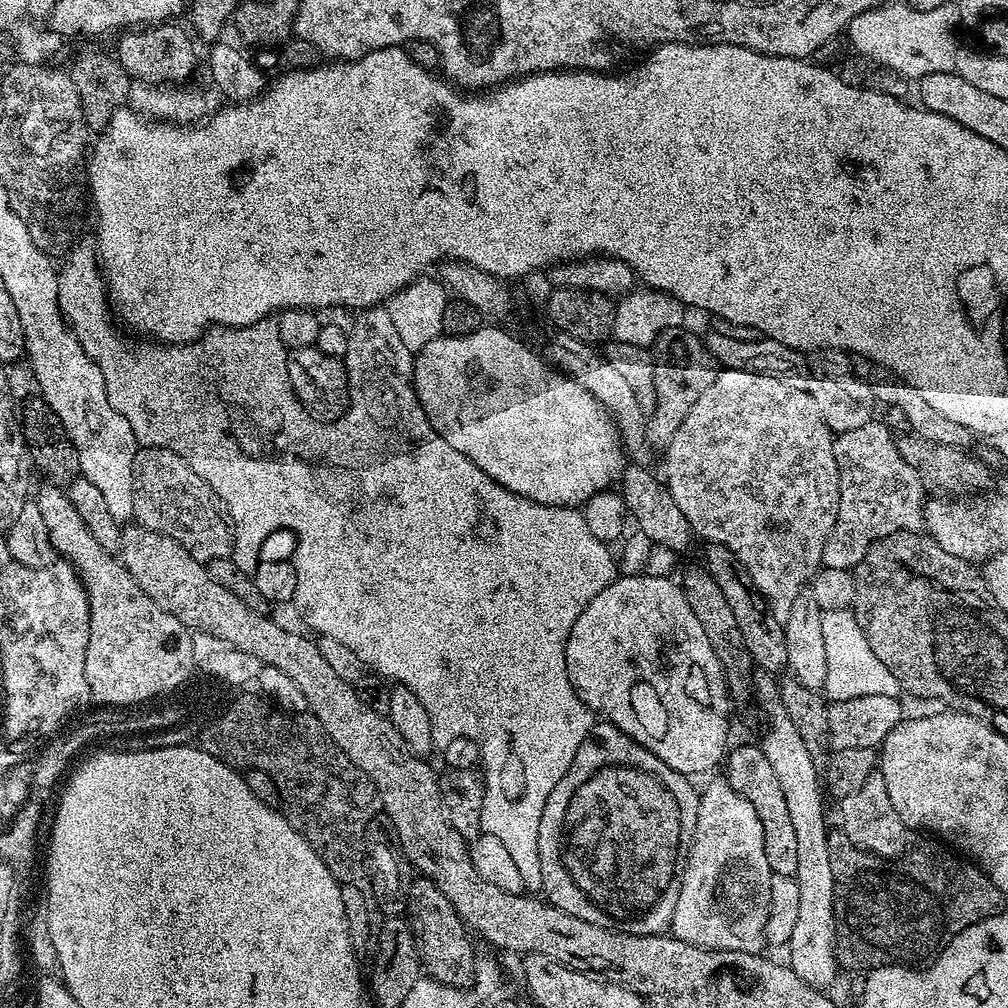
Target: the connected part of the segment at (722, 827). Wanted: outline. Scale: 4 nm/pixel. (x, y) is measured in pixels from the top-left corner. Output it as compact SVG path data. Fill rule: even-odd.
M727 779L712 780L700 792L700 805L698 806L698 822L692 829L692 844L688 847L686 859L682 864L682 886L678 894L678 902L674 910L674 918L670 929L671 935L677 936L682 942L690 942L699 948L713 948L714 950L734 950L735 952L755 952L763 953L764 940L766 944L766 933L768 930L768 917L770 915L770 905L772 903L772 878L774 873L770 870L770 862L766 862L766 846L762 842L762 822L758 822L758 814L754 806L738 790L734 790L728 785Z

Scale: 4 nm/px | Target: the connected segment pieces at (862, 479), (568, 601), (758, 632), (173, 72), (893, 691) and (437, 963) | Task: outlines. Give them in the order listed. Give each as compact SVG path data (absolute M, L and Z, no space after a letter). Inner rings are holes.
M873 418L858 430L839 433L832 445L840 475L840 502L834 530L822 546L822 565L830 570L855 570L874 542L895 532L924 528L926 489L898 454L894 433L879 419Z
M91 243L82 244L67 253L68 261L65 262L64 268L62 264L59 269L58 298L68 326L81 343L82 350L90 354L90 358L102 370L110 406L114 406L114 410L118 410L118 414L122 414L122 418L130 422L136 437L151 444L171 445L172 448L185 453L192 460L192 464L196 464L197 470L204 472L204 476L208 476L212 484L216 484L216 488L224 492L224 497L233 502L238 501L239 507L241 504L250 515L260 519L260 524L255 524L252 520L246 521L244 528L238 522L232 524L231 559L243 561L244 552L240 547L243 546L244 540L248 544L264 544L279 528L289 528L290 531L296 532L300 541L296 544L296 556L294 555L298 574L298 590L294 604L304 611L305 622L316 634L338 638L338 642L342 642L342 646L350 646L350 650L354 650L354 654L358 654L358 658L365 665L375 661L384 672L409 681L423 697L424 704L428 705L436 728L447 730L463 718L484 729L485 735L481 744L483 750L479 758L484 777L481 829L505 844L506 851L514 857L514 863L518 866L518 874L522 874L525 889L532 894L539 893L544 887L542 862L538 858L538 826L542 822L542 810L546 810L546 798L550 798L550 790L554 790L554 786L562 782L562 774L570 770L570 762L574 762L578 746L582 746L582 742L591 734L594 723L594 713L584 705L582 698L578 698L578 694L572 691L564 651L578 614L582 614L582 610L586 610L586 606L590 606L594 597L602 594L602 590L606 590L606 586L610 586L610 582L618 575L618 560L614 552L612 554L612 548L590 532L579 507L546 506L525 496L507 492L502 485L494 482L494 478L478 470L478 466L474 466L474 462L470 462L466 454L458 454L458 450L454 450L454 446L450 446L446 438L442 438L433 430L418 402L412 382L404 384L404 376L400 376L400 372L404 372L404 348L400 348L400 344L392 344L392 336L398 335L398 330L394 330L390 322L387 307L380 311L380 336L384 336L384 340L380 340L380 348L372 348L372 356L388 356L388 364L396 364L396 376L388 376L388 372L384 372L380 388L364 384L364 396L356 396L356 412L348 416L348 424L337 424L334 420L325 422L307 411L292 389L288 377L289 349L284 347L275 319L259 320L241 328L213 326L205 330L199 340L190 344L165 346L159 342L144 342L148 344L136 344L133 348L124 344L123 338L112 329L113 313L110 311L110 300L106 295L106 277L98 253ZM388 388L396 388L396 416L400 416L396 424L392 424L392 416L388 416L388 412L392 412L392 404L384 408L384 400L388 400ZM240 488L252 496L244 496L239 500Z
M708 544L705 549L703 563L714 582L718 582L722 595L726 597L726 602L734 613L738 627L742 630L742 638L746 641L746 650L750 650L752 655L753 665L773 674L780 674L780 671L783 673L788 667L784 625L777 622L774 614L770 614L767 598L760 593L758 586L754 586L754 578L750 578L742 562L738 562L729 548L721 544Z
M159 22L151 26L141 27L139 30L128 30L116 44L114 55L129 76L136 80L144 80L148 84L167 84L169 86L180 86L196 72L196 48L192 45L193 37L183 32L176 22Z
M830 610L822 618L822 635L826 641L826 682L822 689L829 701L862 698L870 694L899 697L902 689L898 678L882 666L878 654L870 650L870 642L866 642L866 634L862 634L862 626L858 626L856 614L851 610Z
M413 879L407 893L406 919L416 939L423 971L431 979L449 984L451 988L467 989L473 983L478 961L476 952L468 941L469 929L462 922L458 910L450 906L450 898L446 898L446 894L442 894L442 890L438 890L432 880Z

